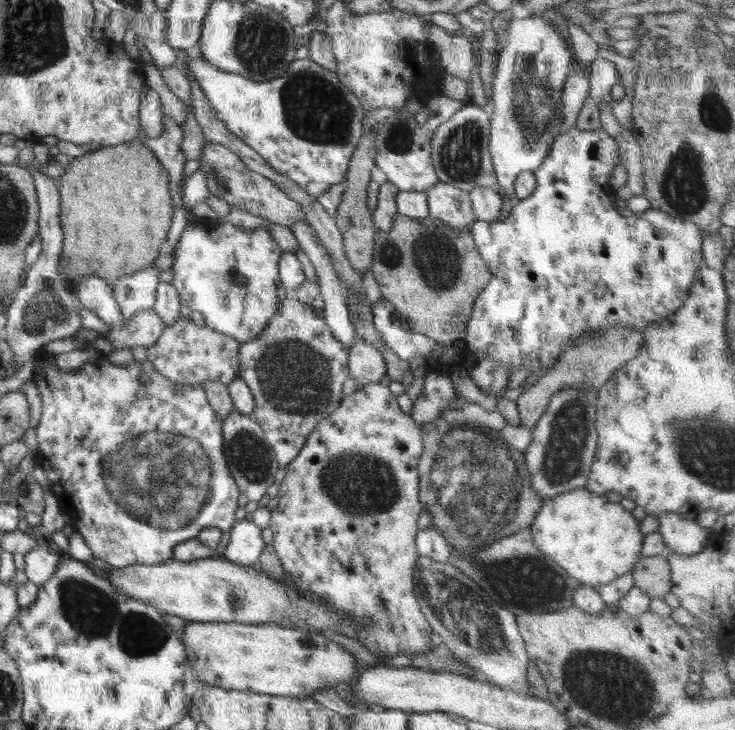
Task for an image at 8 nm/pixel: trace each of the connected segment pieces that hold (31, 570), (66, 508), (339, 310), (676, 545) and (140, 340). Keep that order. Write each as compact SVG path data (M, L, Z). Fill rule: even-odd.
M49 541L38 542L24 555L25 574L30 582L41 585L52 578L60 563L57 548Z
M72 337L55 340L41 347L41 351L36 352L35 358L40 362L40 368L32 377L37 391L42 400L42 414L38 426L36 426L36 436L38 437L38 449L35 462L40 465L48 476L51 493L59 501L63 510L63 519L71 522L74 530L78 531L90 547L95 558L104 560L116 569L125 569L132 565L151 565L172 559L173 548L197 536L205 528L219 528L222 532L228 532L237 522L234 513L238 509L238 498L241 492L236 481L229 471L226 457L223 453L223 420L217 417L214 409L207 401L205 390L198 385L181 385L169 381L166 377L160 376L148 364L134 362L128 366L119 366L111 361L110 356L98 356L91 362L85 363L78 369L72 371L62 371L54 368L54 359L63 352L73 350L84 350L83 346ZM139 375L149 377L148 383L142 385Z
M297 220L293 222L292 234L300 248L313 265L314 271L316 272L317 282L319 286L320 298L324 301L324 308L321 311L323 317L325 318L326 324L330 327L334 338L344 345L344 348L349 349L356 341L359 340L357 337L353 322L351 321L351 312L345 303L345 296L343 295L343 290L339 278L336 276L335 267L332 265L330 257L326 253L324 246L320 243L318 237L314 233L314 230L306 223L306 221Z
M677 512L662 513L658 522L657 531L663 536L667 550L684 556L704 550L710 529Z
M144 309L134 314L127 325L111 328L106 335L114 348L147 347L158 340L166 327L154 309Z

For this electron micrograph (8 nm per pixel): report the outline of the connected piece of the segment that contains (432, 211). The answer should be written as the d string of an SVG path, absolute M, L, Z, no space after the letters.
M438 180L428 190L429 215L446 222L454 230L468 230L476 221L469 192Z

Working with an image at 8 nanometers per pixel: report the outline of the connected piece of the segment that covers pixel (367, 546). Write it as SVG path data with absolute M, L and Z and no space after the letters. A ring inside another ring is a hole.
M384 385L363 388L344 397L339 408L321 420L316 428L310 432L298 456L285 467L286 475L279 485L277 494L278 506L276 506L276 510L272 510L268 526L273 532L271 543L283 564L285 574L290 576L292 584L296 584L299 590L305 590L307 594L325 598L327 604L333 606L338 612L351 614L351 619L348 619L347 623L339 628L340 633L353 638L374 654L383 654L383 656L393 658L399 655L414 656L426 653L429 648L430 634L433 631L417 603L414 592L416 585L415 562L419 557L415 540L419 531L418 517L423 511L419 502L419 472L417 469L417 464L423 453L422 435L420 427L413 421L413 418L400 409L396 398L391 391L384 388ZM355 624L365 626L365 633L355 633Z

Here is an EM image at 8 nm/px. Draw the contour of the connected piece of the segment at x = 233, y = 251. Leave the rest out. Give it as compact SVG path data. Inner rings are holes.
M225 220L216 229L210 226L187 225L172 254L174 264L171 268L174 275L169 283L178 290L181 307L200 312L208 327L227 334L241 343L256 338L290 295L281 283L278 269L284 252L264 227L248 233Z

